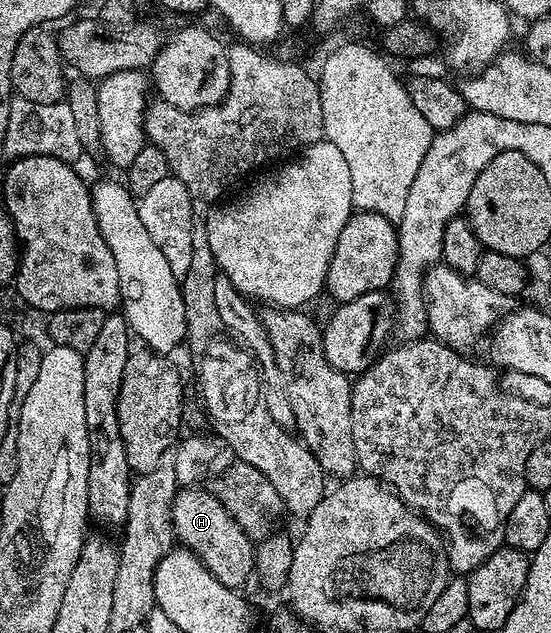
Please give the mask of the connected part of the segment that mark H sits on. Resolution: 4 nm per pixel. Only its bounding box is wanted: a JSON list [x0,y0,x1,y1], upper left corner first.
[172,487,254,589]

